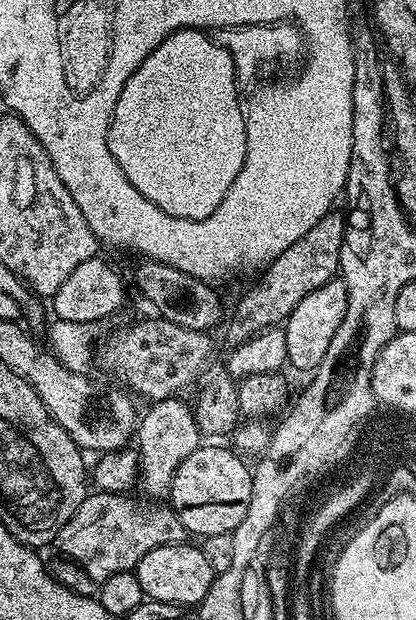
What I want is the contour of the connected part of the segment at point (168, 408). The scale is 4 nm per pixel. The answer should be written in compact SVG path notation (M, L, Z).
M174 396L152 403L148 407L150 410L140 415L135 427L135 449L139 455L139 486L142 486L153 500L161 500L168 495L169 485L173 483L179 464L183 464L183 460L191 456L191 452L195 452L203 445L203 435L201 429L197 427L192 405L188 401L180 402L179 399L180 397Z

